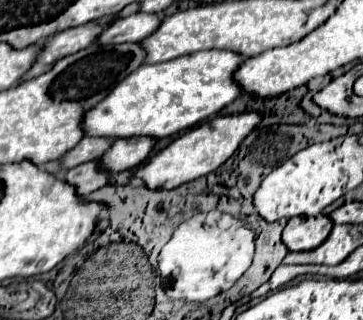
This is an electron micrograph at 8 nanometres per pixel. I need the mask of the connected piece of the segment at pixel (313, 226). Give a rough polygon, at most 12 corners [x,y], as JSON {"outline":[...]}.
{"outline":[[292,217],[282,233],[288,251],[318,247],[332,219]]}

